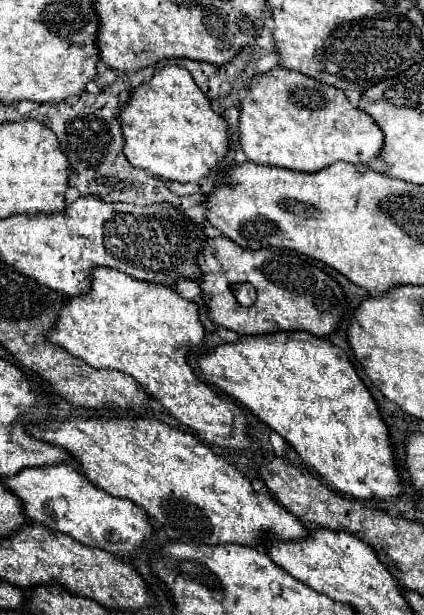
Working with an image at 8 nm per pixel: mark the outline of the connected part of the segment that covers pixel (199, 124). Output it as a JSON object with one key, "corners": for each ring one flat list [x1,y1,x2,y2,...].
{"corners":[[163,66,147,82,133,88,117,120,125,138,125,158,163,180,201,182,227,154,227,122,211,110,207,96,181,66]]}

